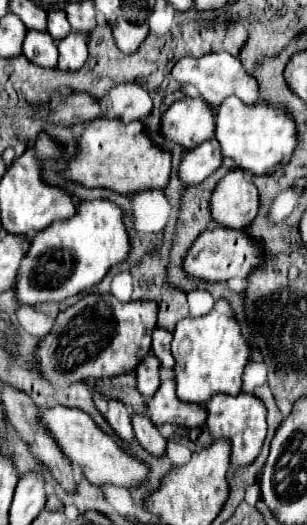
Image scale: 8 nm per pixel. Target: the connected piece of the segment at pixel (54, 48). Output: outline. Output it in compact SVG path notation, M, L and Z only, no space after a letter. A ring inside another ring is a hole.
M28 30L22 52L30 62L34 62L38 66L54 68L56 60L58 60L58 44L48 32Z

